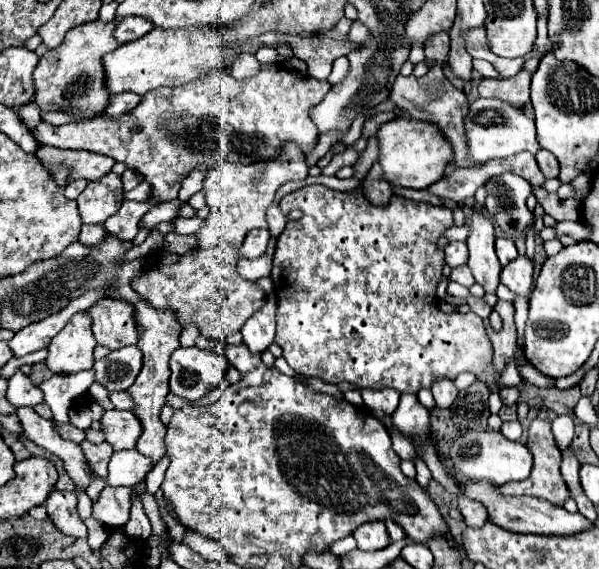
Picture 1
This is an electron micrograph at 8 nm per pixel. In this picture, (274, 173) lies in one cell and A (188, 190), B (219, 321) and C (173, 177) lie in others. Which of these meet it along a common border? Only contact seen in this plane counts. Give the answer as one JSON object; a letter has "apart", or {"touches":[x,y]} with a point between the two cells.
{"A":{"touches":[204,179]},"B":{"touches":[217,245]},"C":{"touches":[262,159]}}

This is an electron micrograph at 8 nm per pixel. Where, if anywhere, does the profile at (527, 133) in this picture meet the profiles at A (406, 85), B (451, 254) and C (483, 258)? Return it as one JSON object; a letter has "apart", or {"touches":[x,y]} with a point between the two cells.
{"A":{"touches":[466,137]},"B":"apart","C":"apart"}

